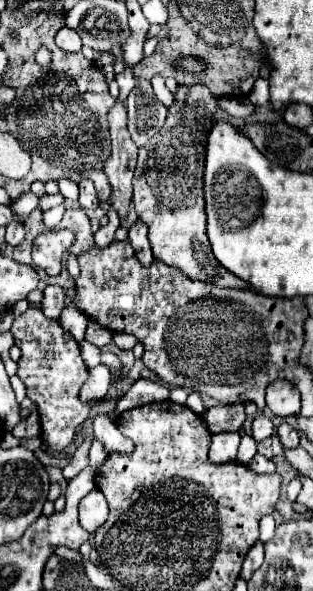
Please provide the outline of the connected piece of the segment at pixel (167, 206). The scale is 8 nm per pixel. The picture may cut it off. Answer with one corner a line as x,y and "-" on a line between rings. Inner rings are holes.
179,86
175,106
169,110
165,126
141,150
133,178
133,204
137,216
149,226
149,242
153,256
167,266
179,268
187,278
213,282
227,288
251,288
235,274
227,272
211,254
207,238
207,216
203,200
203,164
205,136
211,128
217,108
217,98
207,86

